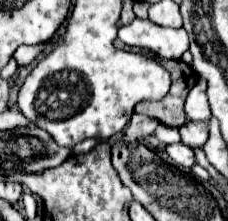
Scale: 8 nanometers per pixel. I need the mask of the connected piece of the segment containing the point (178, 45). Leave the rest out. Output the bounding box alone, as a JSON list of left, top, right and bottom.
[119,18,189,60]

